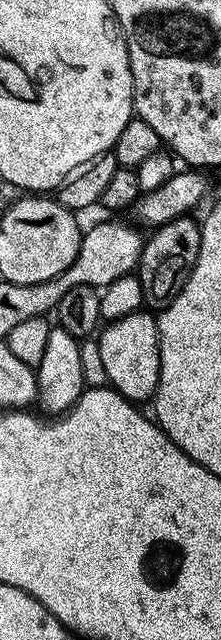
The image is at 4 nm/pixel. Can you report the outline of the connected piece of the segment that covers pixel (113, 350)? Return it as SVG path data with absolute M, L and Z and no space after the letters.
M144 309L136 310L133 314L108 323L95 338L99 356L103 360L106 383L134 404L148 403L156 395L161 371L157 320L152 313L145 313Z

